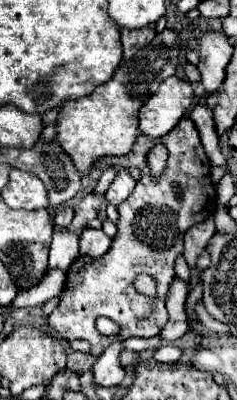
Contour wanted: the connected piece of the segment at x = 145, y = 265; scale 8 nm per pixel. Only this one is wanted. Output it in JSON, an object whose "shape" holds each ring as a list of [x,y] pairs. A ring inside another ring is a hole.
{"shape":[[[186,115],[180,119],[180,123],[166,133],[164,137],[150,139],[146,135],[140,135],[128,155],[122,155],[118,159],[102,159],[98,167],[104,165],[124,165],[124,167],[138,167],[142,171],[142,179],[136,183],[134,191],[126,201],[118,205],[118,233],[112,239],[112,245],[108,253],[102,257],[88,257],[80,255],[68,269],[66,285],[60,297],[58,307],[48,317],[48,323],[52,329],[60,333],[62,339],[74,341],[84,339],[90,343],[90,353],[100,355],[110,343],[124,341],[128,337],[154,337],[158,335],[160,327],[166,323],[166,295],[168,287],[174,281],[174,261],[178,255],[182,255],[182,237],[184,233],[210,217],[216,209],[216,187],[210,181],[210,161],[206,159],[204,147],[200,143],[198,129],[194,121]],[[154,145],[164,145],[170,149],[170,159],[166,163],[166,169],[158,179],[152,179],[146,155]],[[174,185],[180,185],[180,199],[174,195]],[[138,273],[148,273],[158,287],[158,299],[146,301],[140,293],[134,289],[134,279]],[[106,315],[108,319],[116,321],[120,325],[118,335],[102,335],[96,329],[96,317]]]}

